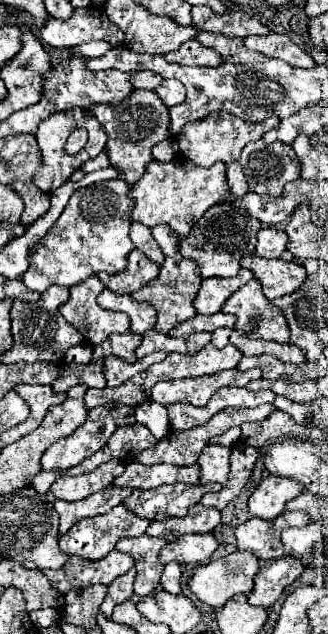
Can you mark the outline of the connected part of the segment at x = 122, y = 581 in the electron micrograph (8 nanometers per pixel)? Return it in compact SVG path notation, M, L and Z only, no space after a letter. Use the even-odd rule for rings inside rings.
M131 568L127 574L119 576L115 582L109 584L107 596L105 596L103 604L101 604L101 612L103 612L107 618L111 618L111 612L113 612L113 608L115 608L117 604L121 604L121 602L125 602L125 600L129 600L129 598L133 596L135 574L137 574L135 568Z

